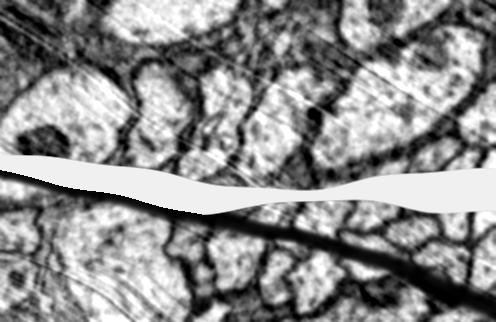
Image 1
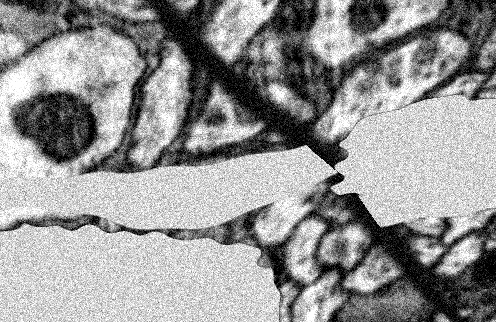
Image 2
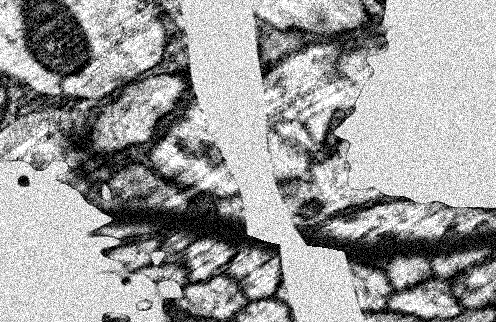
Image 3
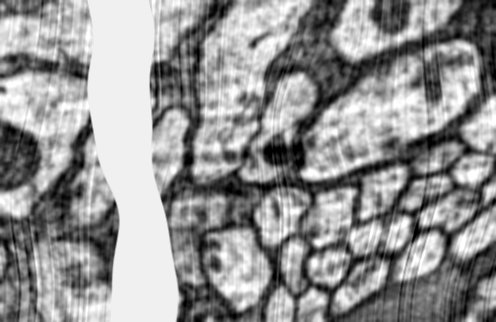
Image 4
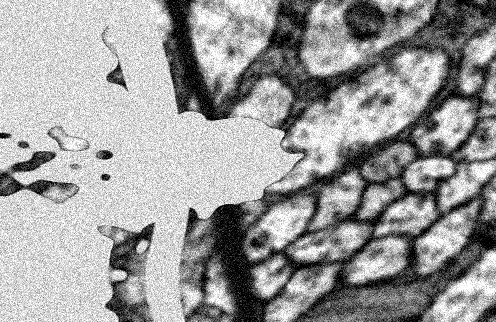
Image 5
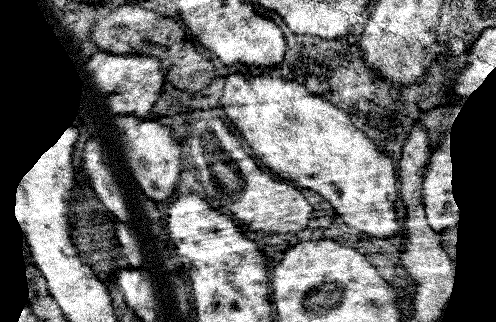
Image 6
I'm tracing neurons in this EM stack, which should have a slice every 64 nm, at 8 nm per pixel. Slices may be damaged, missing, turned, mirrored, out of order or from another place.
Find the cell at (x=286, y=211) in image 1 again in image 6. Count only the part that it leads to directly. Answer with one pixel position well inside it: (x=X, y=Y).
(x=144, y=151)

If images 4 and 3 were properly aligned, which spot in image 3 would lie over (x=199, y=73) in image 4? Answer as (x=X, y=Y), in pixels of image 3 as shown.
(x=280, y=59)

